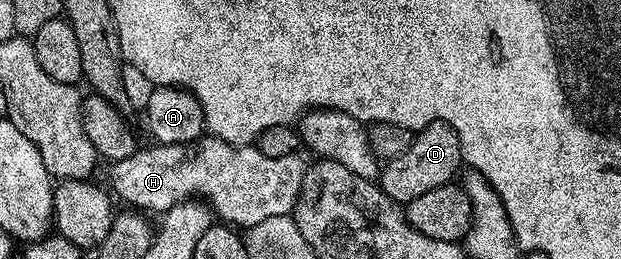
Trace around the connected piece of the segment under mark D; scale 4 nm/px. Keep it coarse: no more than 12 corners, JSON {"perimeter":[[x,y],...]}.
{"perimeter":[[450,123],[414,134],[380,168],[379,186],[404,205],[454,182],[463,156]]}

